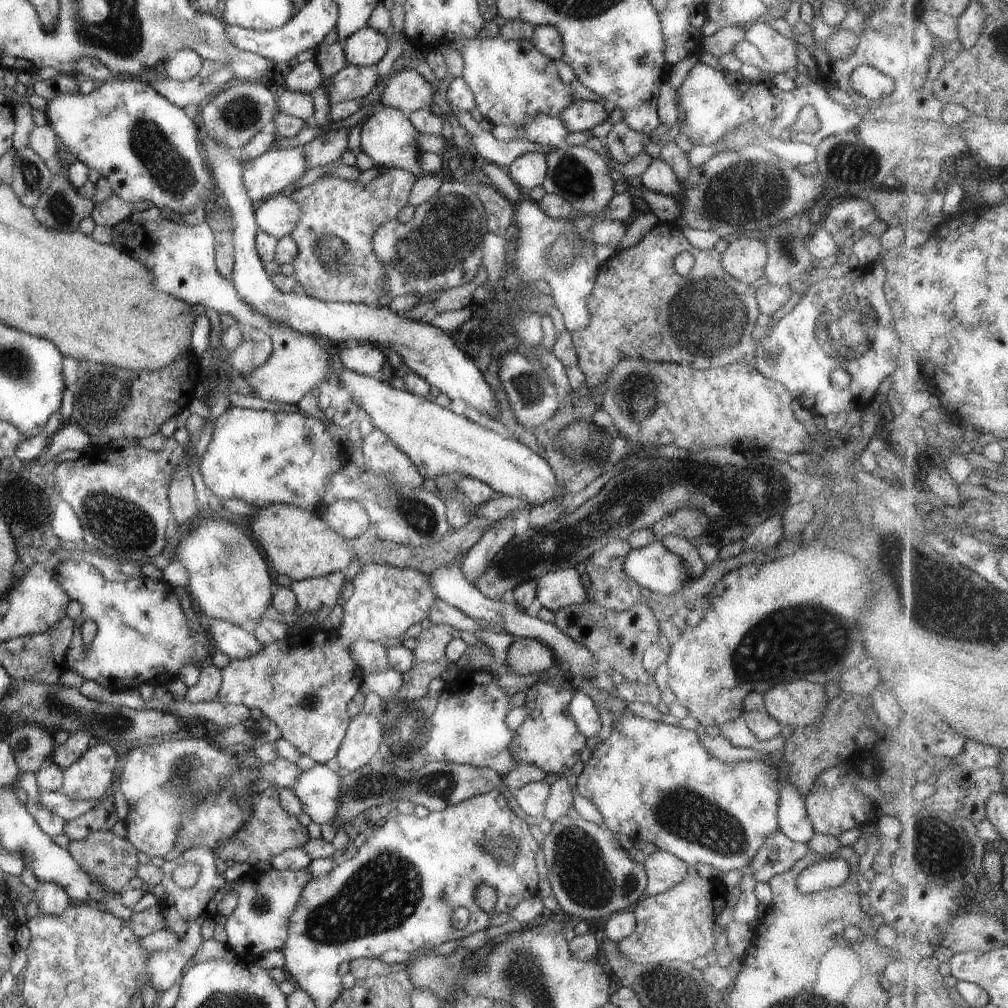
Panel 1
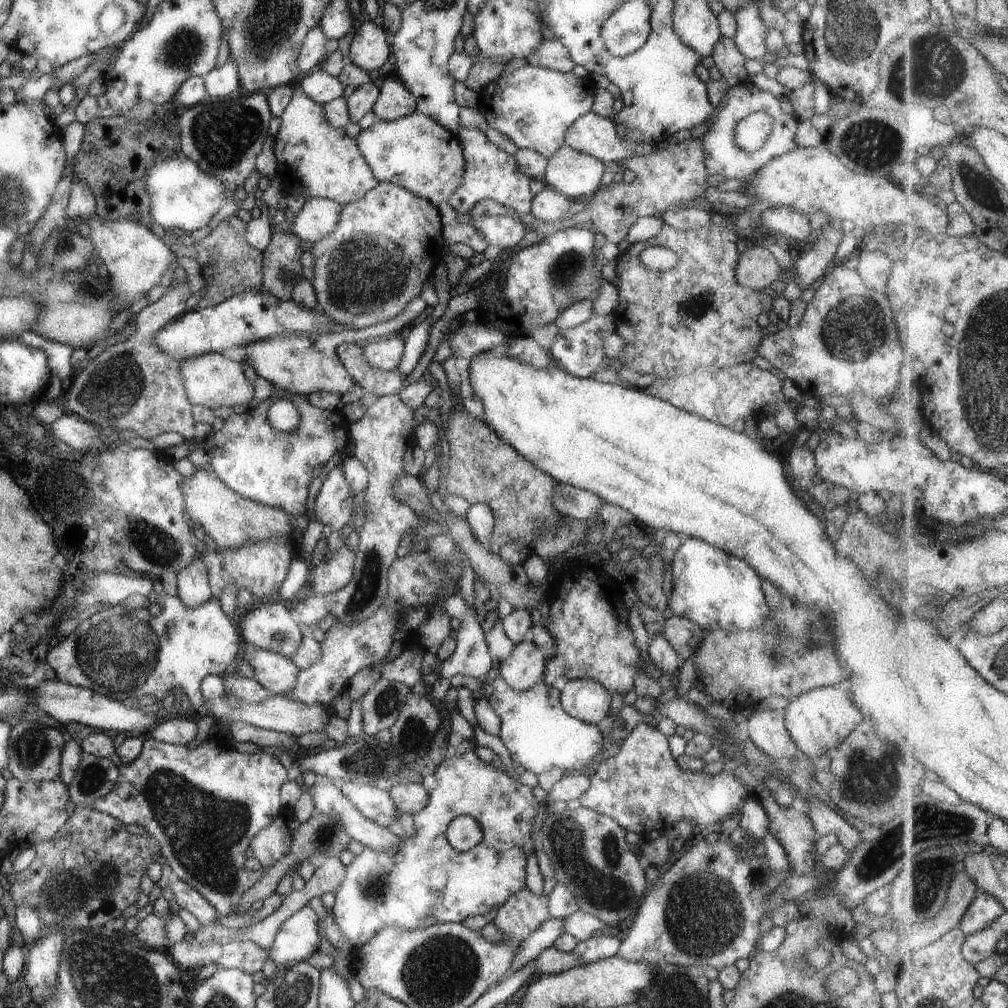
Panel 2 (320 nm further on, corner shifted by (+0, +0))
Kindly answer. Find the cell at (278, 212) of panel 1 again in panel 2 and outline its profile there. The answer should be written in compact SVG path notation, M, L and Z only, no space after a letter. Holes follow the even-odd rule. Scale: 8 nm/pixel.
M306 199L291 220L293 234L308 244L329 235L336 229L341 207L331 199Z

